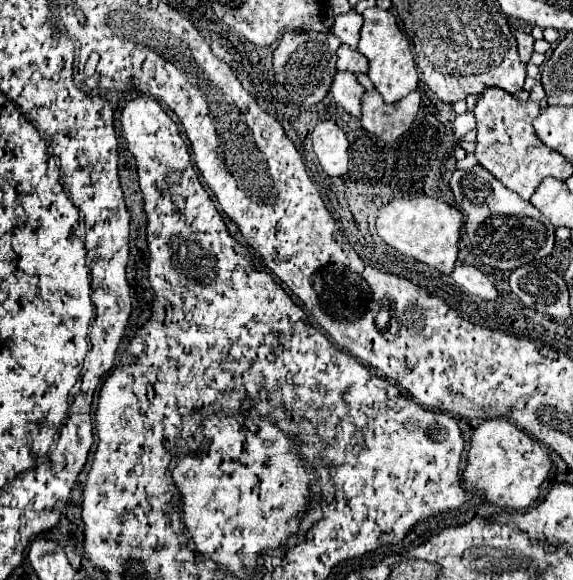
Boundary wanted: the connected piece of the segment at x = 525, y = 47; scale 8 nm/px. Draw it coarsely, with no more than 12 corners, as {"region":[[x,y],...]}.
{"region":[[516,32],[518,54],[526,64],[532,54],[534,38],[524,32]]}

